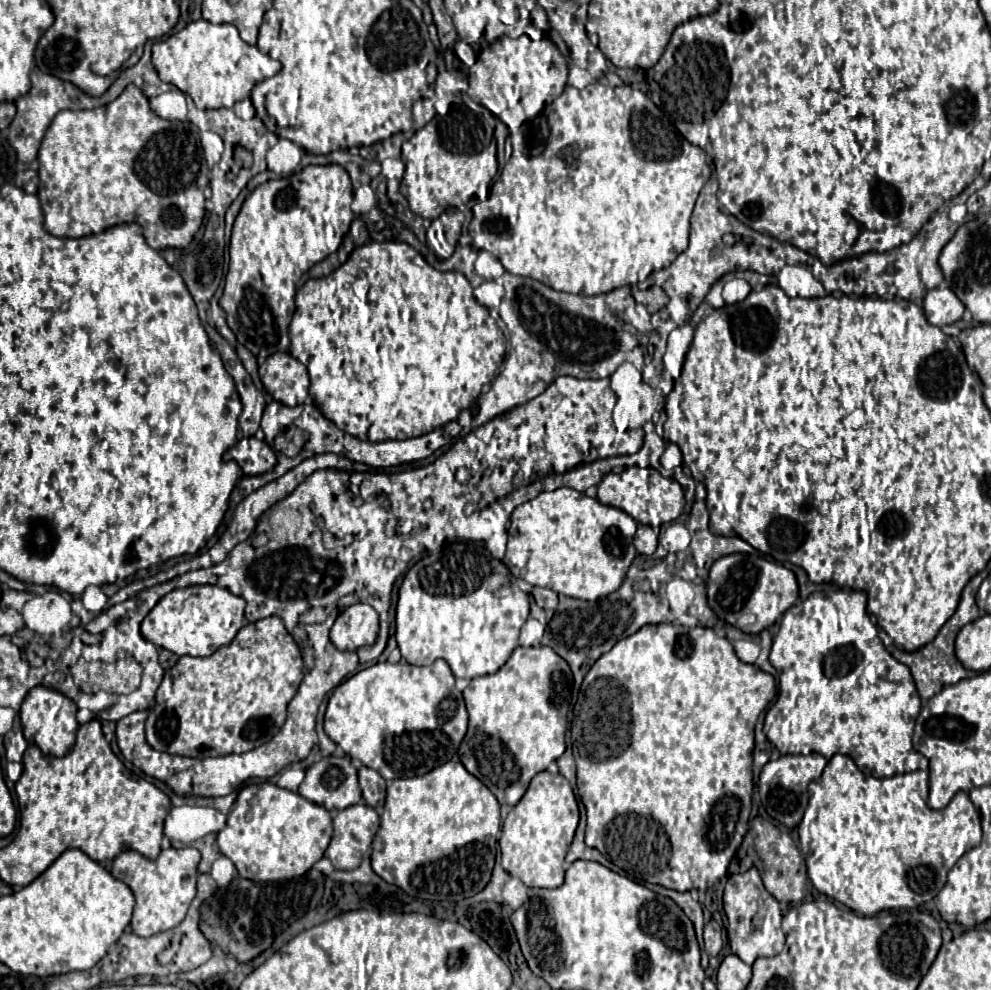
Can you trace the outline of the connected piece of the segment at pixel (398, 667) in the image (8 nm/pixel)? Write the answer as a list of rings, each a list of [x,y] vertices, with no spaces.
[[[436,660],[430,666],[412,666],[412,664],[390,664],[378,662],[370,668],[360,670],[352,678],[344,680],[330,696],[324,730],[350,758],[360,760],[364,766],[376,770],[384,780],[394,778],[412,778],[434,770],[448,762],[468,728],[468,714],[462,700],[462,692],[454,686],[454,674],[444,660]]]

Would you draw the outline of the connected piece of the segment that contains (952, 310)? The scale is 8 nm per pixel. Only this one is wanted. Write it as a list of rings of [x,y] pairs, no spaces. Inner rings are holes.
[[[934,288],[924,298],[924,314],[934,326],[946,326],[962,318],[964,304],[950,288]]]

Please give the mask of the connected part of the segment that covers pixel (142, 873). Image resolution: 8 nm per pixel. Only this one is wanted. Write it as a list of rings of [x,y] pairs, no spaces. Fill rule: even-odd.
[[[168,848],[162,850],[156,860],[148,860],[134,850],[126,850],[112,862],[112,876],[122,880],[136,896],[136,906],[132,914],[130,928],[134,934],[148,938],[164,930],[176,928],[188,912],[196,896],[196,868],[200,862],[200,852],[194,848]]]

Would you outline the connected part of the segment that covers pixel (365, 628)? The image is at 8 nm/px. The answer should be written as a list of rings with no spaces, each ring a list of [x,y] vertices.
[[[358,602],[346,608],[330,630],[330,640],[338,650],[358,650],[370,646],[378,636],[378,614],[370,604]]]

